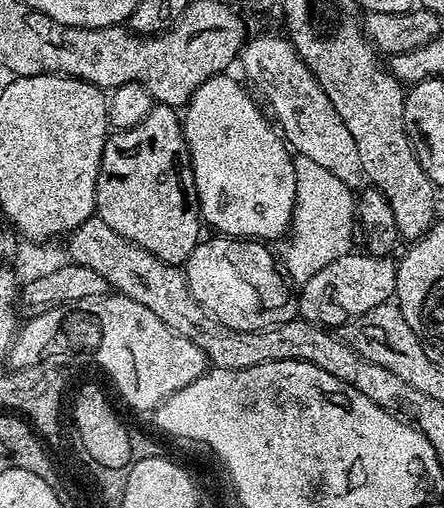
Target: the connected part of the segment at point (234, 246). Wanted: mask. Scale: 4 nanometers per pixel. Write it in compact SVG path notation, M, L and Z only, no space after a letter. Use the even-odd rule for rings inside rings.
M213 235L211 239L200 240L183 264L186 281L194 299L215 319L231 329L255 332L257 329L284 324L285 321L293 320L298 316L298 292L295 287L293 289L292 283L283 275L274 255L266 247L268 246L260 240Z

